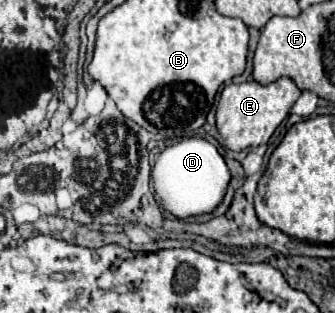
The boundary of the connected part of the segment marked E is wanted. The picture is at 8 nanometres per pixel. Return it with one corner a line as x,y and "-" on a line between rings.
278,78
272,84
256,84
256,82
242,82
242,84
228,84
224,86
216,110
216,128
222,136
222,146
228,150
240,152
244,148
254,148
266,144
272,132
280,126
280,122
288,116
292,104
298,100
302,92
290,78

